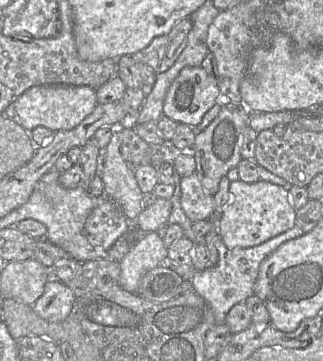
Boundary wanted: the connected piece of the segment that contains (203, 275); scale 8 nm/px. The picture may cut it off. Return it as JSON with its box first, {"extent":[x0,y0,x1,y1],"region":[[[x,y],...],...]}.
{"extent":[161,225,304,324],"region":[[[295,225],[292,229],[276,236],[268,241],[253,247],[228,249],[221,238],[216,238],[214,246],[218,252],[218,263],[205,270],[196,271],[192,266],[183,266],[170,258],[166,258],[161,266],[165,266],[177,272],[185,281],[189,281],[192,289],[198,293],[211,307],[216,324],[225,323],[230,309],[254,295],[254,285],[258,277],[261,263],[273,253],[280,245],[291,239],[302,236],[304,232]]]}

